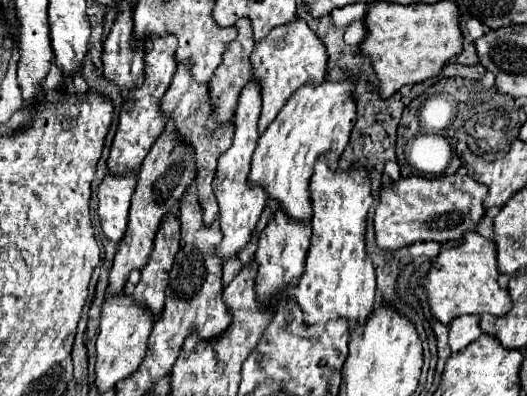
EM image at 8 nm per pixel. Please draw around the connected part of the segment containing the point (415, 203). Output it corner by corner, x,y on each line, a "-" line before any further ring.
468,174
400,178
380,194
380,204
374,216
376,242
386,250
398,250
418,240
434,240
440,244
448,240
460,240
466,232
476,230
478,222
484,218
486,196
488,188
472,180

